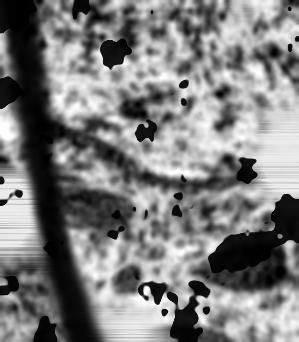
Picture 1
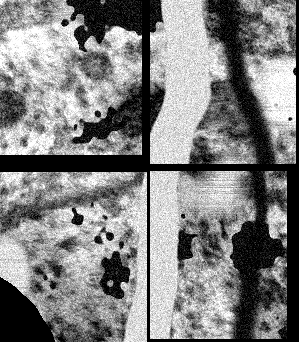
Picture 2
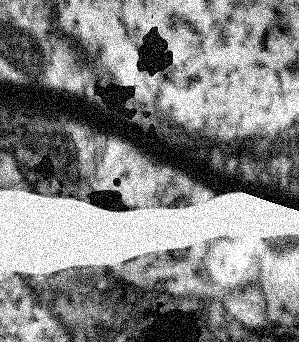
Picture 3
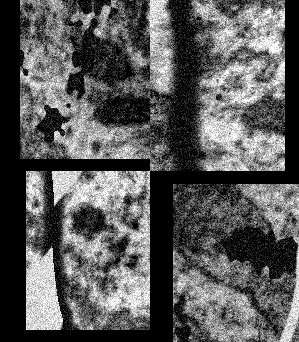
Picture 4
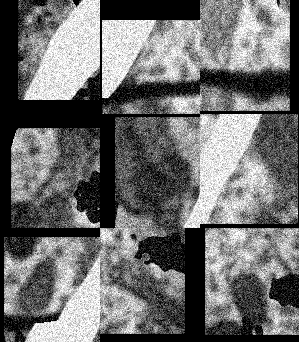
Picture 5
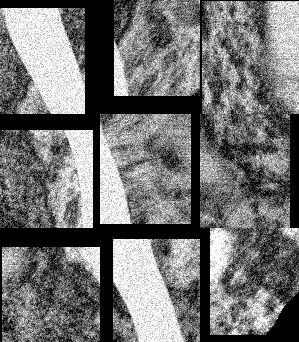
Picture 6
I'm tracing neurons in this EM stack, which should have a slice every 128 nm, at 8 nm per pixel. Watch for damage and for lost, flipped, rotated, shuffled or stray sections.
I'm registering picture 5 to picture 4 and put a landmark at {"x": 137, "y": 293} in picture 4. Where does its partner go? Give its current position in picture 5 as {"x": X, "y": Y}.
{"x": 160, "y": 106}

